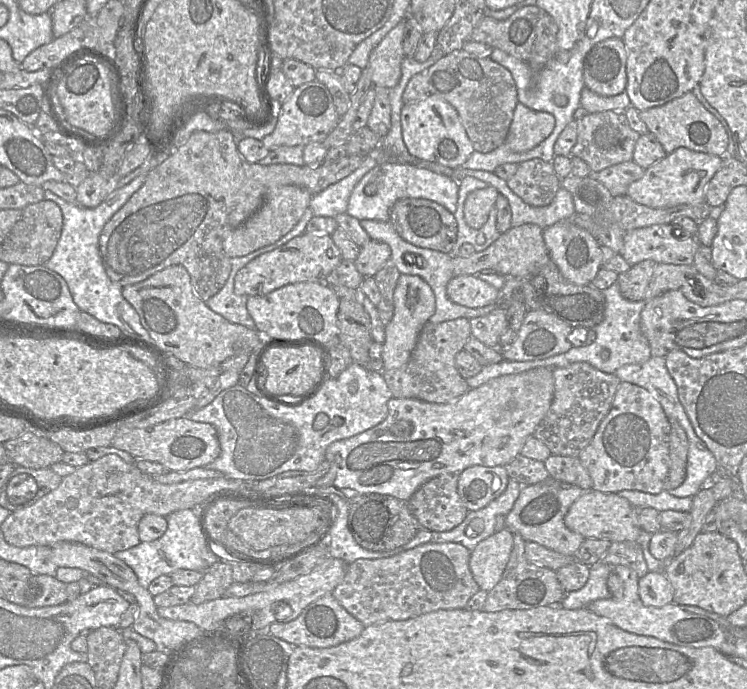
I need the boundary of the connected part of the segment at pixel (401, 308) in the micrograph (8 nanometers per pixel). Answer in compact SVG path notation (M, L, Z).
M401 274L393 294L394 315L385 326L383 370L396 370L410 357L423 326L435 312L435 296L430 286L419 276Z

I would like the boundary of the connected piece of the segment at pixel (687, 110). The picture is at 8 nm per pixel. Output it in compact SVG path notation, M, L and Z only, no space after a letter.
M686 92L661 106L639 111L639 118L667 154L680 147L719 157L727 154L729 138L725 129L692 92Z

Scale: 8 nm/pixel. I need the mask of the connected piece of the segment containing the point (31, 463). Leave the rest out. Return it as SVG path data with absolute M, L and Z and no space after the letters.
M36 435L30 441L7 450L7 461L16 466L43 469L62 461L64 453L58 444Z

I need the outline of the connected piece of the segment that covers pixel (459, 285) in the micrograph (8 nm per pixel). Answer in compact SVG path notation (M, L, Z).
M460 275L448 282L446 293L455 304L481 308L499 301L500 291L476 275Z

